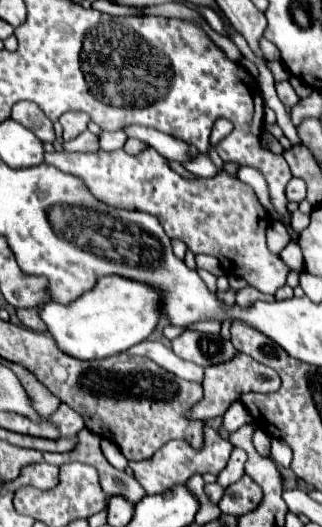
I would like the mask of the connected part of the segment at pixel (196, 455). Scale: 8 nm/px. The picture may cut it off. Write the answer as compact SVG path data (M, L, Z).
M205 426L203 446L199 450L195 450L187 442L171 440L163 448L159 448L151 458L139 460L139 462L129 462L129 468L133 470L133 476L145 488L147 494L161 494L163 490L175 486L175 484L185 484L193 474L207 474L207 472L219 474L225 468L225 464L231 456L231 450L233 450L233 446L229 444L229 440L225 440L215 428Z

